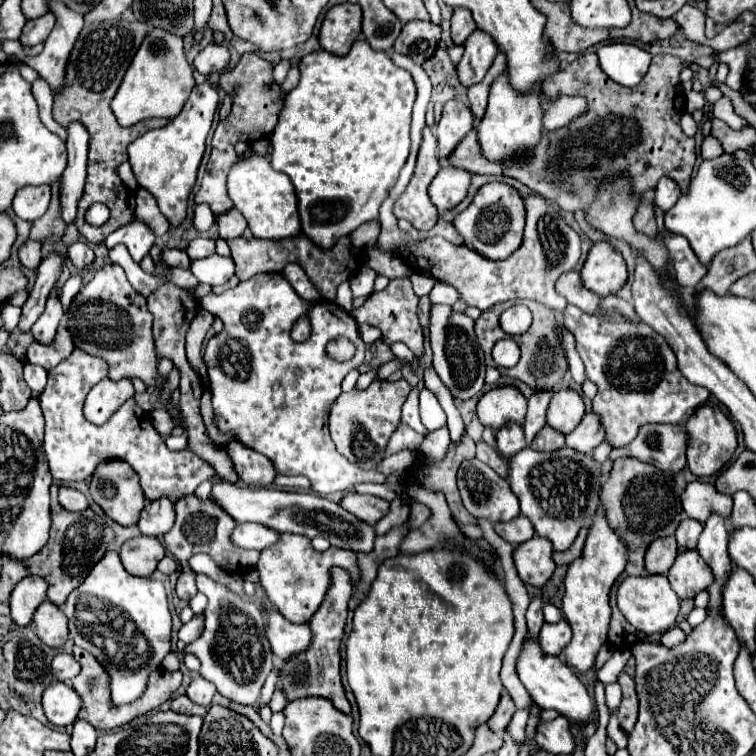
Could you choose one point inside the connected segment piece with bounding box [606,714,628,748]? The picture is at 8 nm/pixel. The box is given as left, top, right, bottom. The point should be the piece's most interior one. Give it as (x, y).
(614, 732)

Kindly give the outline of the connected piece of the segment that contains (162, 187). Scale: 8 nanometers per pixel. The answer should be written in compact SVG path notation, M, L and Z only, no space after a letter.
M210 82L196 84L182 112L176 118L172 118L168 126L150 130L128 146L130 166L134 170L138 188L148 190L156 198L160 212L168 218L168 222L174 228L178 228L186 220L188 196L196 184L198 168L204 156L204 142L210 132L214 114L218 110L218 102L220 96L214 84Z

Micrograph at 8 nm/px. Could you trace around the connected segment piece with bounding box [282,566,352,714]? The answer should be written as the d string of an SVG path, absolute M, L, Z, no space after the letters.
M332 570L332 590L328 590L328 598L324 598L324 606L316 610L312 616L310 630L312 630L312 646L300 654L298 658L292 658L282 664L282 688L288 700L306 698L306 696L326 696L334 702L334 706L346 714L352 712L352 706L346 698L342 680L340 680L340 642L344 636L346 616L348 616L348 600L352 596L352 582L348 582L348 574L344 570Z

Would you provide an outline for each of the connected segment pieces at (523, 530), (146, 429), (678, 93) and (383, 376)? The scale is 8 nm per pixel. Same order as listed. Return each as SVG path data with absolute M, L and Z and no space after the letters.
M518 516L512 522L498 522L498 524L494 524L494 530L500 538L510 542L512 546L518 546L534 536L532 522L528 522L528 518L524 518L524 516Z
M72 350L72 354L48 372L48 384L40 394L40 406L46 418L44 450L50 464L50 474L58 482L80 482L92 478L100 462L124 460L140 476L140 486L149 501L166 496L172 502L192 494L204 480L214 480L216 472L192 450L168 450L164 438L152 426L150 414L144 412L134 398L124 402L116 414L104 424L96 426L84 418L84 398L92 386L108 378L108 364L102 358Z
M582 54L564 70L546 78L542 82L542 90L550 100L556 100L562 94L584 96L588 100L588 110L570 126L556 132L544 132L540 146L532 150L534 156L530 160L520 158L520 162L516 162L516 158L512 158L512 162L488 162L484 154L480 154L474 128L456 146L450 156L450 164L464 168L470 174L506 174L518 178L530 190L568 212L588 210L588 206L592 206L592 198L596 198L596 186L616 176L630 178L630 190L634 196L654 190L662 176L676 180L680 188L686 190L696 162L694 138L686 136L680 126L680 116L684 112L680 72L688 66L688 62L676 56L654 56L642 82L638 86L624 88L600 70L596 54Z
M391 361L380 367L377 377L374 381L386 380L393 372L399 370L402 367L401 361Z

